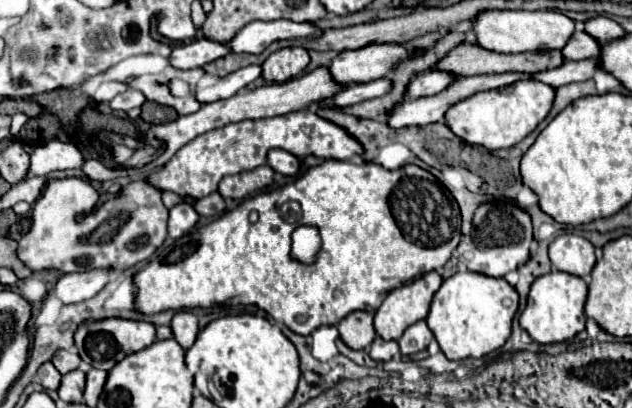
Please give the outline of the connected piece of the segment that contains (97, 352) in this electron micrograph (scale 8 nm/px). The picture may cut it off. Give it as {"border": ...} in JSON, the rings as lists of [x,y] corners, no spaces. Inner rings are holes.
{"border":[[[109,317],[99,321],[83,321],[79,329],[75,331],[75,347],[79,351],[81,361],[95,369],[111,371],[115,363],[125,359],[127,355],[141,351],[149,347],[155,341],[155,325],[147,321],[135,321],[135,319],[121,319],[121,317]]]}

